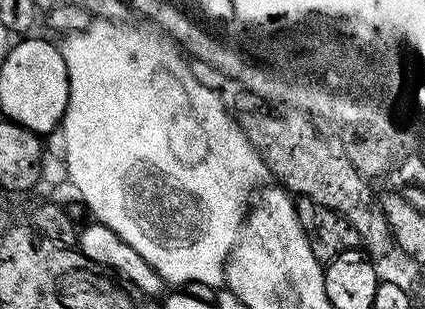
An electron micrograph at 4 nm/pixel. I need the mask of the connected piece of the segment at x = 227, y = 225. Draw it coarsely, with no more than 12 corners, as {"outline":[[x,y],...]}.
{"outline":[[166,32],[61,41],[70,184],[171,287],[226,282],[267,164]]}

